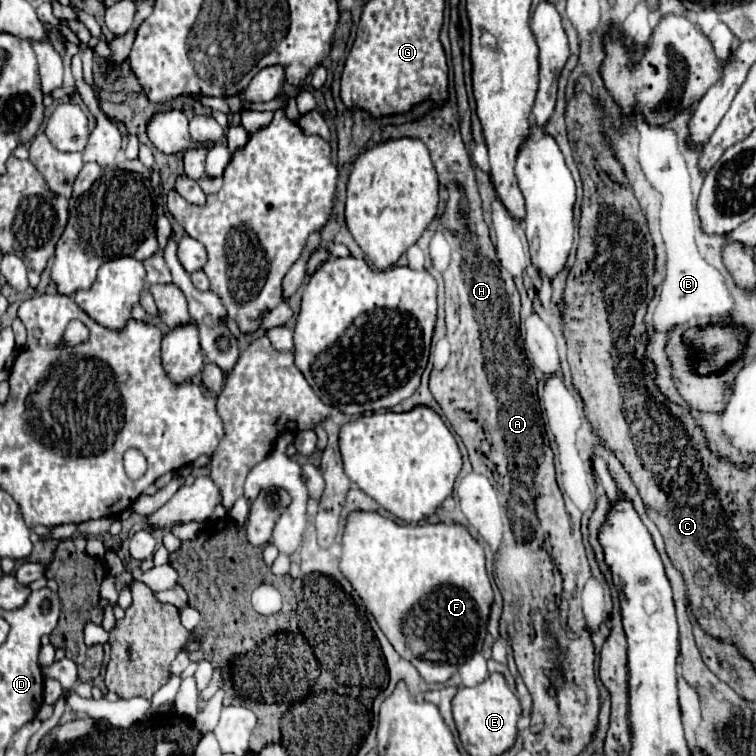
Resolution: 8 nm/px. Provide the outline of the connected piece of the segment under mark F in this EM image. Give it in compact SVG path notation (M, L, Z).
M355 510L347 516L339 568L377 620L393 648L409 660L425 682L447 682L467 658L481 652L493 590L485 572L483 546L463 524L407 524L379 512Z

